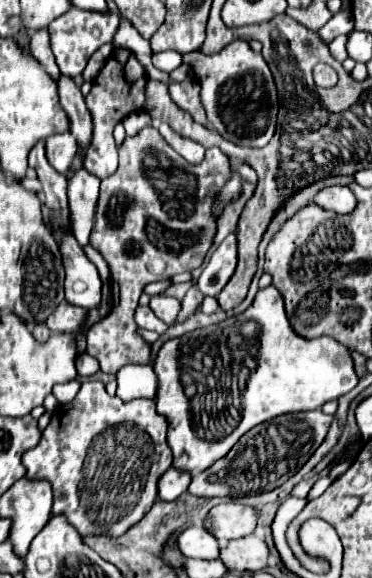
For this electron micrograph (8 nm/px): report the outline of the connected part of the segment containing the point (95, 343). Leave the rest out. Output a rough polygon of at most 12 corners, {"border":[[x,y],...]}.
{"border":[[153,127],[101,181],[91,245],[113,309],[85,349],[103,373],[147,365],[143,287],[201,267],[219,147],[191,165]]}

